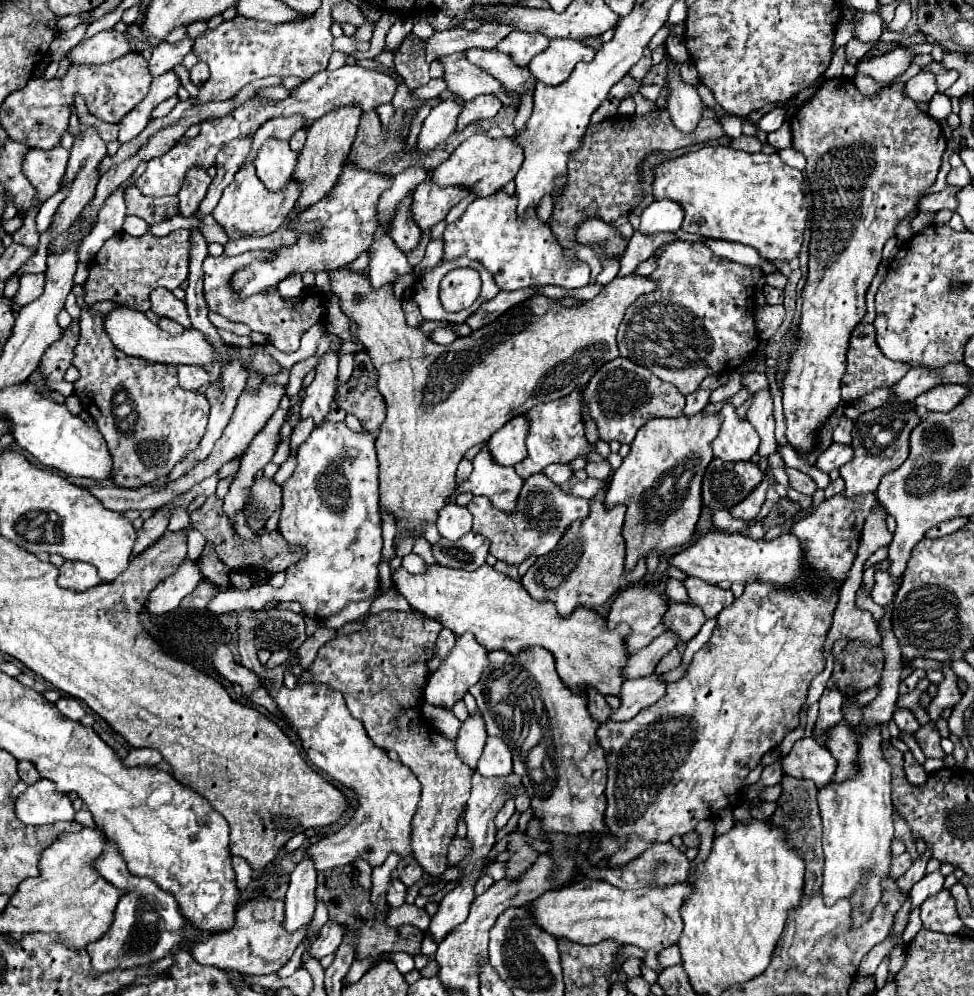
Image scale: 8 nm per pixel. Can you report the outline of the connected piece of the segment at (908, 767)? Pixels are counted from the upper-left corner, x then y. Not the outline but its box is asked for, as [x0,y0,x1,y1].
[904,752,926,786]

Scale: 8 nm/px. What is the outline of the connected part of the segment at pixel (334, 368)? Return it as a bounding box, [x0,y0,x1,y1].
[300,344,340,428]

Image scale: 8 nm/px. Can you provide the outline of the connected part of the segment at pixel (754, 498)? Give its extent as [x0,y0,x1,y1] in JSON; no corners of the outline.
[732,474,770,522]

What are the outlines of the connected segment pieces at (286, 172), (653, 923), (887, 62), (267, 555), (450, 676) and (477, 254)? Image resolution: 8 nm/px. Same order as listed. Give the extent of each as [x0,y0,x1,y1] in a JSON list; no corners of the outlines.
[[254,140,298,192],[530,878,694,973],[856,43,933,82],[190,496,302,572],[424,634,488,708],[444,192,590,290]]

